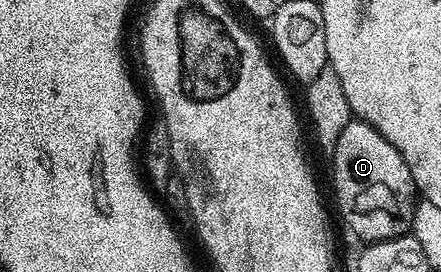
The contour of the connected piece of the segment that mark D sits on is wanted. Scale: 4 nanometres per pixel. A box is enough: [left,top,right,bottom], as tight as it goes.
[331,118,419,244]

